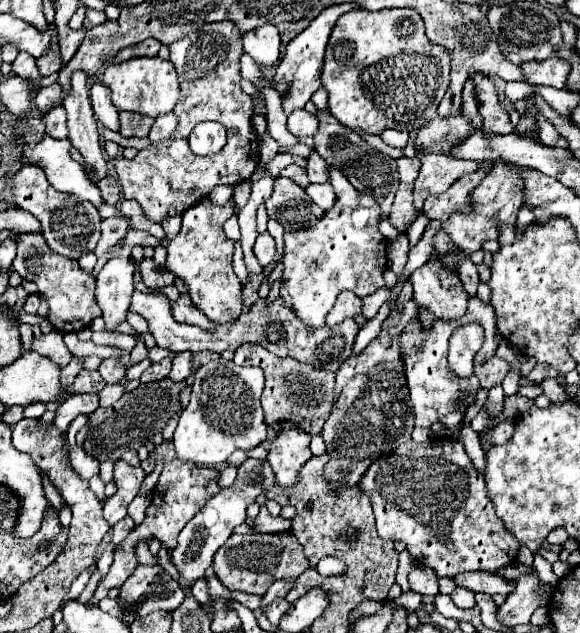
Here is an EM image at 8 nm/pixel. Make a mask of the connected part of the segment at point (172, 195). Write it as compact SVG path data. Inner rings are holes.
M205 23L199 31L171 43L169 49L169 61L175 65L181 85L181 99L173 109L179 119L177 129L169 139L151 143L147 149L139 151L135 159L127 161L121 157L115 163L123 197L139 201L143 213L155 223L167 215L181 215L185 209L201 201L201 197L207 197L217 185L233 187L247 181L259 163L259 137L251 127L253 101L241 89L239 55L243 51L243 43L241 31L235 23ZM201 121L227 125L227 143L211 157L195 155L187 143L189 133Z

